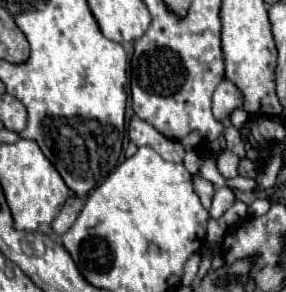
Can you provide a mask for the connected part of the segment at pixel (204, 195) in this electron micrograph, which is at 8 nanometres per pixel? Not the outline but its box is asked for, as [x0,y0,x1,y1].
[192,176,216,208]

